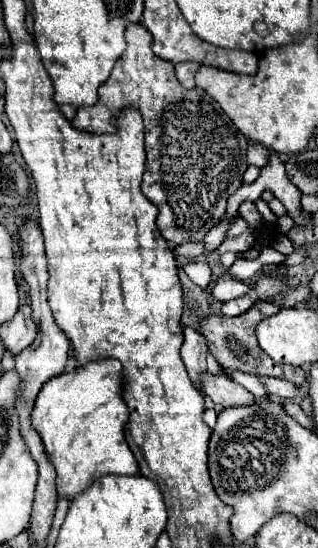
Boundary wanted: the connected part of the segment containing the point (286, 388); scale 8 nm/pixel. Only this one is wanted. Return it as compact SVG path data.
M261 377L261 381L267 385L267 391L269 393L273 393L273 395L279 395L279 397L283 397L283 399L291 399L291 397L295 397L295 393L297 393L297 387L295 385L291 385L289 381L277 381L277 379L273 379L273 377Z

